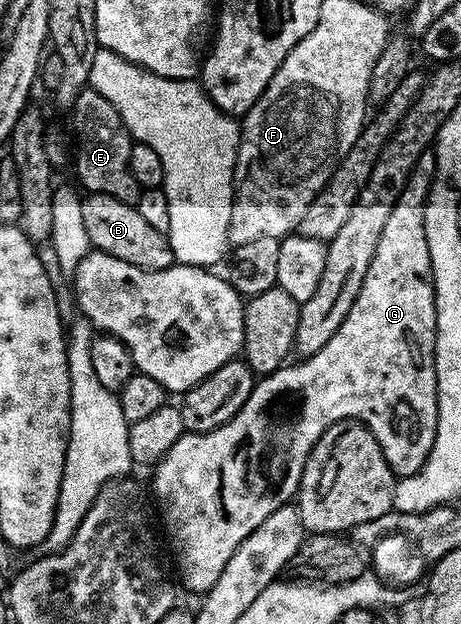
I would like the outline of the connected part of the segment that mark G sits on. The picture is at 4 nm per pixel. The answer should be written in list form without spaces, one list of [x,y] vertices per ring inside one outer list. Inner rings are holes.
[[[428,151],[421,155],[421,159],[417,159],[417,167],[411,173],[410,179],[407,180],[405,191],[401,191],[401,199],[397,199],[397,207],[393,207],[393,211],[389,211],[389,219],[385,223],[385,228],[381,230],[377,251],[373,255],[373,259],[369,263],[369,271],[365,275],[365,283],[361,283],[361,291],[357,295],[353,307],[349,307],[349,315],[345,315],[345,323],[341,323],[341,327],[337,327],[337,335],[333,335],[333,339],[329,339],[329,343],[325,343],[325,347],[321,347],[321,351],[317,351],[312,357],[296,360],[296,365],[284,364],[283,368],[277,372],[260,376],[256,380],[249,399],[245,399],[245,407],[241,407],[241,411],[237,411],[237,415],[233,415],[233,419],[229,419],[229,423],[208,433],[184,432],[183,437],[177,439],[177,443],[173,443],[173,447],[169,447],[169,451],[160,459],[158,465],[154,466],[155,497],[163,504],[163,521],[167,524],[168,531],[175,536],[175,549],[179,552],[180,561],[179,573],[183,576],[184,583],[193,592],[199,593],[198,595],[206,594],[207,590],[213,587],[213,583],[217,583],[217,579],[221,579],[221,571],[225,571],[225,563],[229,563],[229,559],[233,559],[233,551],[237,551],[237,547],[241,547],[241,543],[248,535],[257,527],[261,527],[261,523],[265,523],[265,519],[269,519],[269,515],[273,515],[273,511],[288,504],[298,494],[301,475],[307,462],[309,442],[316,441],[324,431],[333,427],[333,423],[349,420],[361,422],[377,439],[377,443],[385,455],[385,463],[389,463],[396,478],[411,477],[414,473],[419,473],[425,459],[429,459],[429,451],[433,447],[437,435],[437,419],[439,418],[439,396],[437,395],[437,375],[435,374],[435,328],[437,327],[435,280],[431,274],[429,243],[425,239],[425,207],[434,181],[435,154]]]

